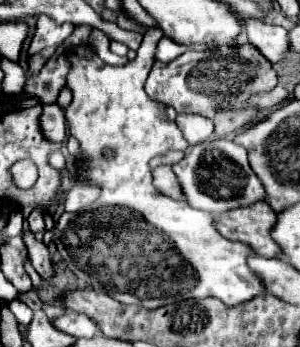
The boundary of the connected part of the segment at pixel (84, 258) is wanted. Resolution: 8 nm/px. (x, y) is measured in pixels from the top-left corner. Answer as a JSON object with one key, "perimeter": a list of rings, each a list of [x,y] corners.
{"perimeter":[[[158,27],[148,29],[136,59],[120,67],[102,63],[90,47],[74,49],[68,55],[70,65],[74,63],[74,77],[72,69],[66,77],[66,87],[74,89],[72,103],[66,109],[68,131],[80,141],[84,149],[86,165],[82,169],[82,175],[100,185],[102,195],[96,201],[96,207],[88,207],[76,213],[64,213],[52,229],[52,241],[56,243],[64,263],[78,279],[124,305],[142,305],[146,309],[156,309],[162,305],[180,303],[184,299],[218,297],[226,305],[234,307],[254,299],[256,295],[260,295],[260,291],[264,291],[262,279],[258,279],[258,275],[254,275],[254,271],[250,271],[246,263],[246,259],[254,253],[252,247],[222,237],[214,229],[214,219],[210,213],[194,209],[186,201],[174,201],[162,195],[152,185],[152,175],[148,173],[148,163],[152,157],[164,155],[172,149],[188,149],[188,141],[182,137],[178,125],[162,117],[162,103],[152,101],[144,91],[146,77],[156,61],[154,51],[160,39],[162,31],[158,31]]]}

